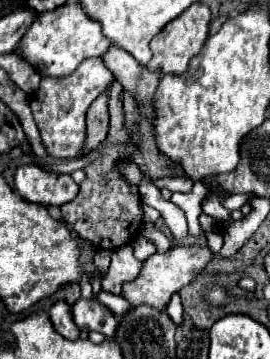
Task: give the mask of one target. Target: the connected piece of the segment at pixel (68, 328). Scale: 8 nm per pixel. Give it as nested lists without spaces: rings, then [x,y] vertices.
[[[63,300],[57,302],[51,312],[49,312],[49,318],[53,322],[53,328],[67,340],[77,340],[79,338],[79,328],[75,326],[73,318],[71,318],[71,312],[69,312],[69,304],[65,304]]]

